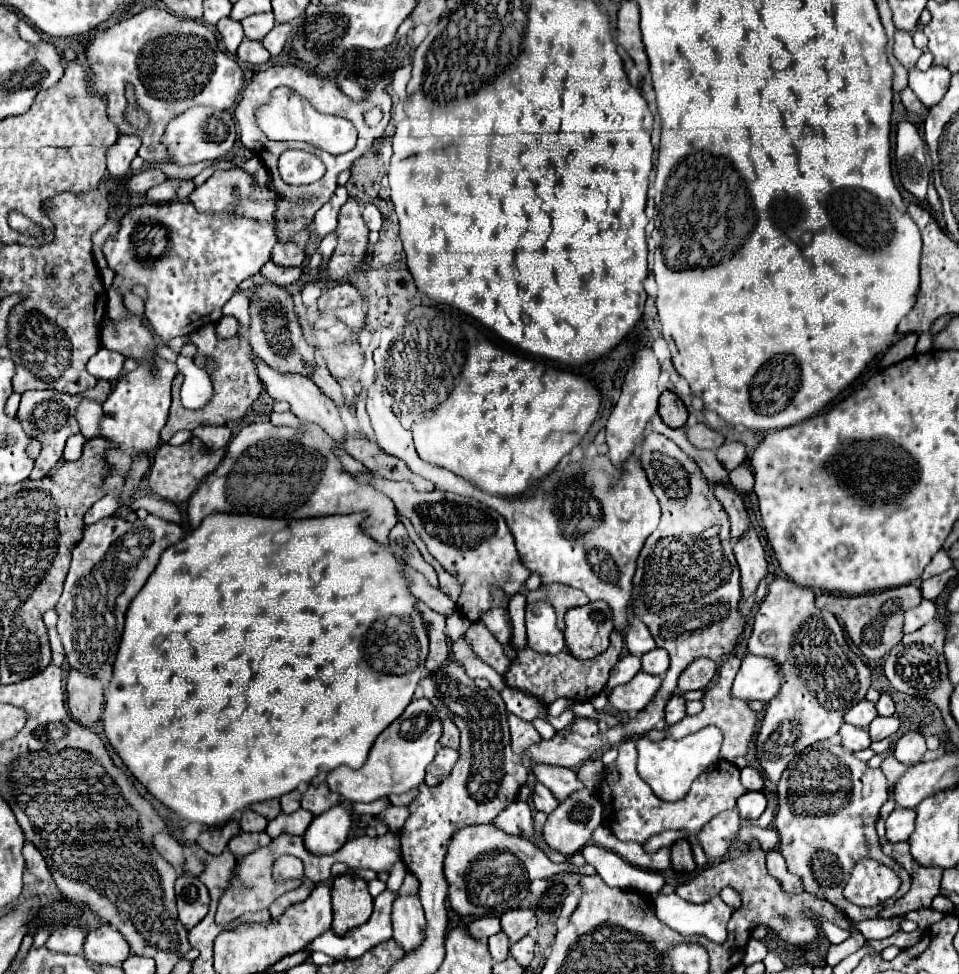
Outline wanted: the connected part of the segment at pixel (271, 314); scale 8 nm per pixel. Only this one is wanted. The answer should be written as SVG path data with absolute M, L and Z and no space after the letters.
M261 274L253 276L255 286L249 290L249 312L251 312L251 326L249 326L249 344L253 354L257 354L263 362L273 366L281 372L297 372L307 376L307 366L313 364L313 350L309 348L303 330L297 322L297 312L293 304L293 292L289 288L281 288L277 284L265 282Z

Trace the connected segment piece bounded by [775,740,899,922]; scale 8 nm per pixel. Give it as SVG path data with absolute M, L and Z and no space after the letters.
M829 740L815 742L797 754L785 768L777 786L775 828L779 832L779 852L785 856L789 871L803 880L806 891L816 892L821 898L825 894L825 900L845 910L847 916L857 922L881 918L881 912L899 900L897 892L881 908L859 908L843 896L845 878L849 878L855 862L871 856L889 864L889 856L879 848L875 830L879 808L887 798L889 792L883 772L879 768L869 768L841 744L831 744Z

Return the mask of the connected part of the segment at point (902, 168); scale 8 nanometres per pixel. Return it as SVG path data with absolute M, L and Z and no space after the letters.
M901 120L897 124L897 148L895 148L895 166L901 184L917 198L927 198L927 188L930 178L930 168L927 164L925 143L919 138L917 128Z

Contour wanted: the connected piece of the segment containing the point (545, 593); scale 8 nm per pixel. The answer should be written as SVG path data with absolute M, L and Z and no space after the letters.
M543 584L541 588L533 590L527 594L527 600L547 600L553 606L564 606L562 608L555 608L557 616L557 627L563 631L565 629L564 615L569 608L575 606L583 606L583 600L589 600L581 590L575 590L571 586L565 584Z

